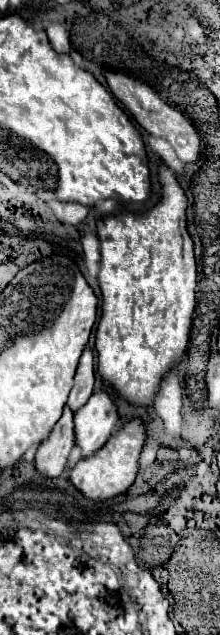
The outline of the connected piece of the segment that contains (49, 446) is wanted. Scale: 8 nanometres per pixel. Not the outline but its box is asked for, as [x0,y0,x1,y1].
[36,406,74,476]

